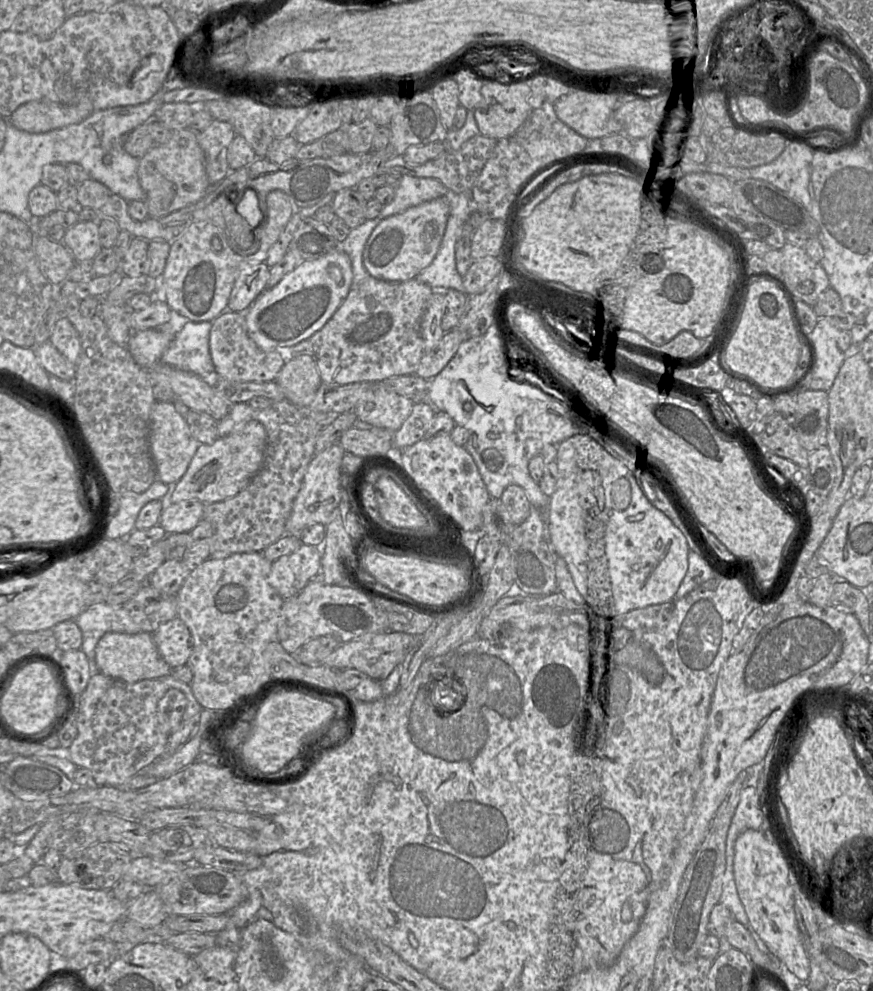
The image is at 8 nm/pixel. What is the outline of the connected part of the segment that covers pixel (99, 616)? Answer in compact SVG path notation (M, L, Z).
M97 603L90 605L82 611L75 621L82 633L82 644L80 650L92 661L92 666L96 645L105 633L118 632L137 634L143 632L141 627L134 622L123 606L119 604Z

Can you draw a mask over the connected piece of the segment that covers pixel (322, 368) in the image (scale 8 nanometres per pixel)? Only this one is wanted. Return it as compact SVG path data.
M359 249L350 250L349 254L355 282L331 319L309 339L322 384L378 382L413 374L426 352L420 322L435 289L417 279L401 282L377 279L366 273Z

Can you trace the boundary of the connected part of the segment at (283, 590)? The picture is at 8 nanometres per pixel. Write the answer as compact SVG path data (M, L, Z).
M301 544L291 554L271 564L269 584L283 599L300 593L320 573L321 554L313 545Z

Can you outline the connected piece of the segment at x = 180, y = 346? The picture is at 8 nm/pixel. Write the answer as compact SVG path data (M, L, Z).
M212 322L186 323L163 353L160 363L187 371L203 379L217 378L210 356Z

